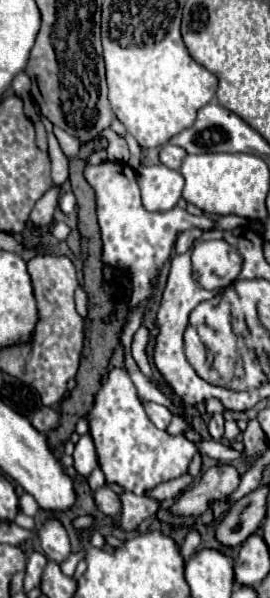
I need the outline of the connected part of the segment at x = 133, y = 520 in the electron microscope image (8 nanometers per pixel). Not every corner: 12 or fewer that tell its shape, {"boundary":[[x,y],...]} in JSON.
{"boundary":[[109,487],[123,503],[123,531],[135,531],[143,519],[155,515],[159,503],[145,495]]}

